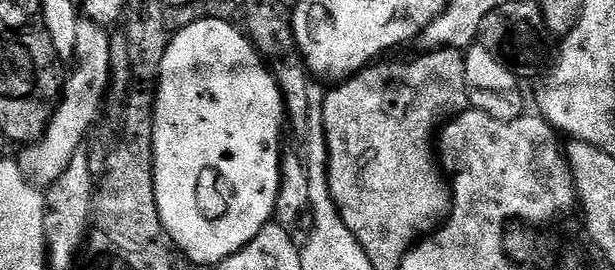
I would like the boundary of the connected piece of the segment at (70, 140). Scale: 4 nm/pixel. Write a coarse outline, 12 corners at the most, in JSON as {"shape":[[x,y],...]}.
{"shape":[[83,16],[58,109],[18,165],[48,187],[111,92],[111,30]]}

